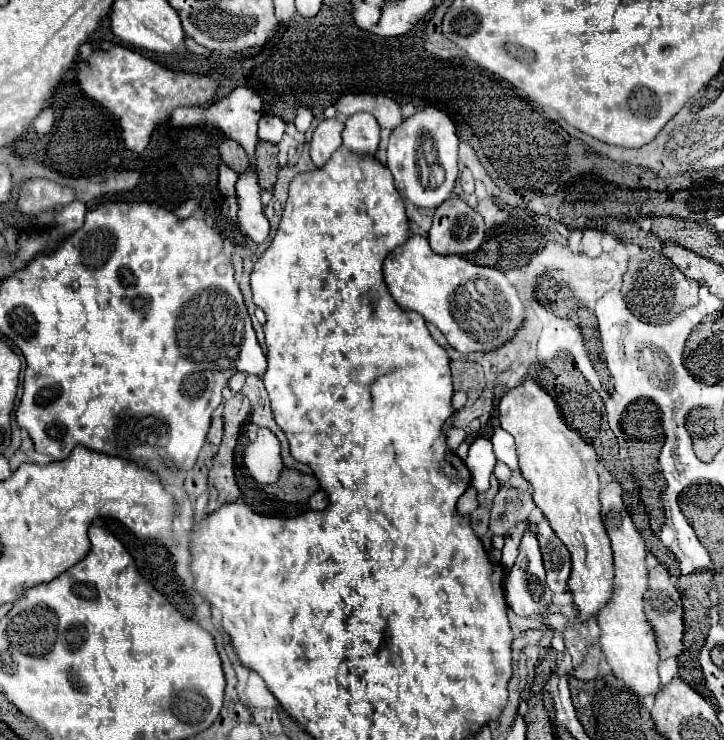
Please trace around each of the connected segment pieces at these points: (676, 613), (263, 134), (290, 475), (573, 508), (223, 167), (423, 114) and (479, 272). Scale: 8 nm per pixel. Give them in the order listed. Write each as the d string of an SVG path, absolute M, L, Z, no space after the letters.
M656 566L648 574L648 592L644 596L648 622L654 626L660 658L678 658L684 650L684 622L682 622L682 600L680 592L670 580L664 566Z
M264 114L260 118L260 128L258 128L258 138L260 140L270 140L272 144L278 144L282 134L284 134L284 122L278 116Z
M288 468L282 470L276 484L266 488L270 498L278 498L284 502L302 502L302 504L306 504L316 490L320 490L320 484L314 476L298 474L296 470L288 470Z
M526 380L508 390L500 404L500 426L516 440L520 472L534 488L534 502L548 518L556 536L572 554L572 572L568 588L574 596L578 620L586 622L612 598L614 556L606 528L600 516L600 482L596 474L596 452L560 418L558 406L536 382Z
M224 162L220 163L218 172L217 186L220 193L224 194L224 196L234 196L234 184L236 184L236 180L238 180L236 172L232 172Z
M424 108L404 120L390 134L386 166L402 198L410 200L416 208L438 208L440 202L452 196L458 176L458 136L450 116L436 108Z
M410 236L404 246L398 246L392 256L384 262L384 280L388 284L388 290L396 304L404 310L414 310L418 314L434 314L434 318L444 320L446 316L452 316L460 312L460 344L472 344L472 352L494 352L506 342L510 342L518 328L526 320L524 304L520 302L520 296L516 288L508 282L504 272L496 268L484 268L476 266L460 256L440 256L432 252L428 240L424 236Z

